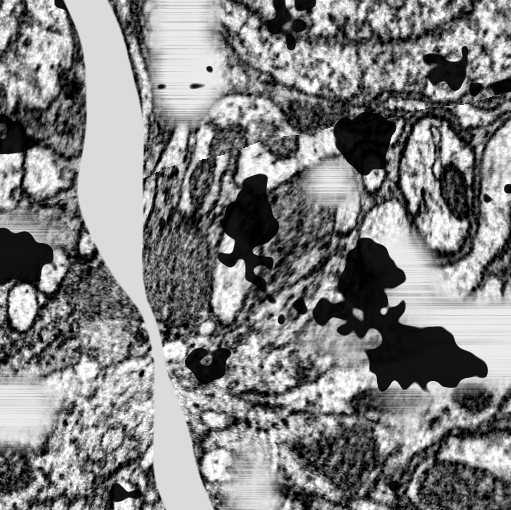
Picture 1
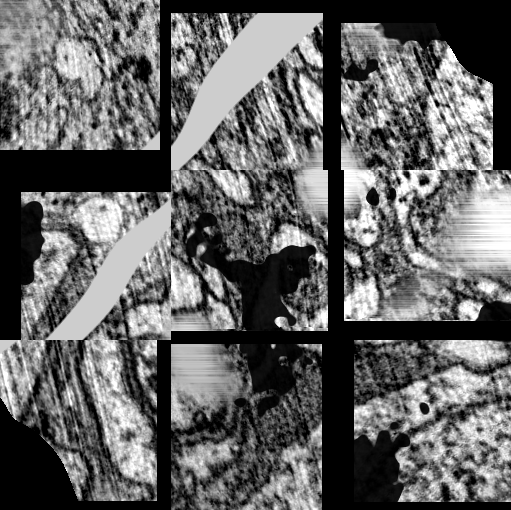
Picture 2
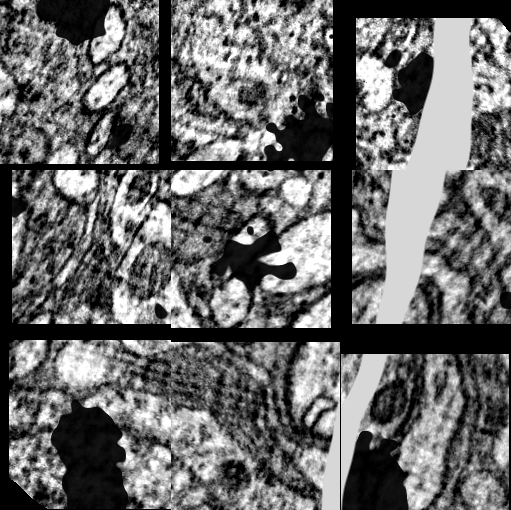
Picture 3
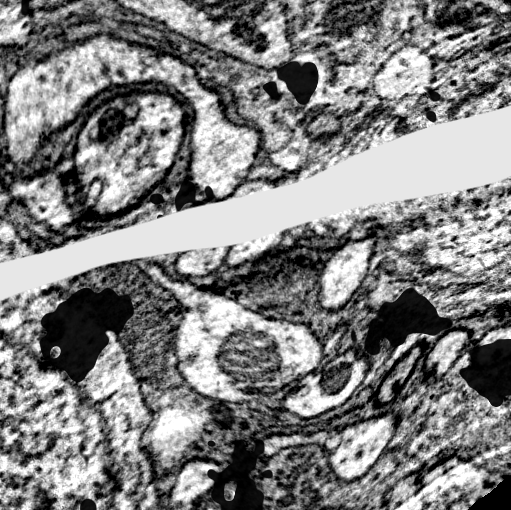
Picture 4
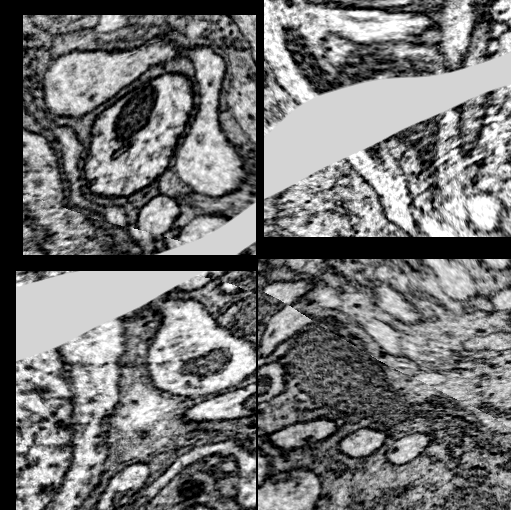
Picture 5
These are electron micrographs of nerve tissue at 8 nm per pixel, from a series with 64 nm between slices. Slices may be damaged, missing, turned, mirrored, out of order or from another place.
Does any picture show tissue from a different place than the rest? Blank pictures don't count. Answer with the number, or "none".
none

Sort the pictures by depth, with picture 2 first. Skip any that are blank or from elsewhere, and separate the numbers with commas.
2, 4, 3, 1, 5

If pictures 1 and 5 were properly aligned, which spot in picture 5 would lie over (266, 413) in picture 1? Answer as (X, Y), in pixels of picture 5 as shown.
(410, 192)

